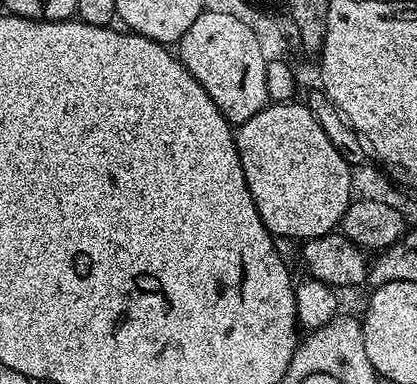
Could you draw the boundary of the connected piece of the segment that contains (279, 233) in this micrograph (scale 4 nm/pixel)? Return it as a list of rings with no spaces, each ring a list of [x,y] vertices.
[[[299,100],[268,104],[235,130],[235,147],[253,204],[276,239],[320,238],[342,223],[353,201],[353,166],[333,148],[314,112]]]

